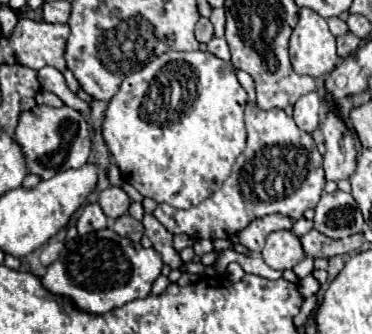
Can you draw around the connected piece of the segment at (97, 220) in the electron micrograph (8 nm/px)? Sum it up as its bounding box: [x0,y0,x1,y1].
[78,204,108,234]

